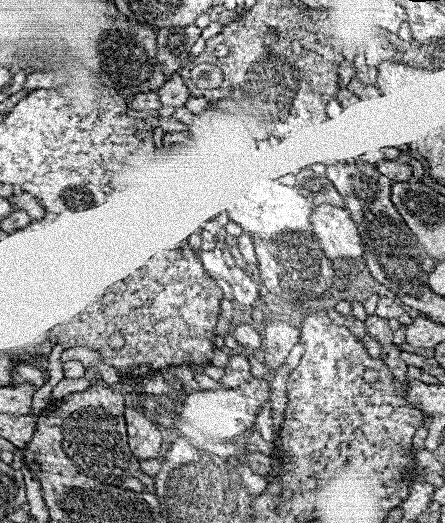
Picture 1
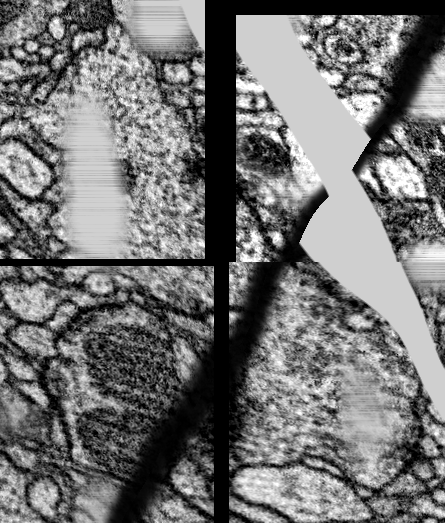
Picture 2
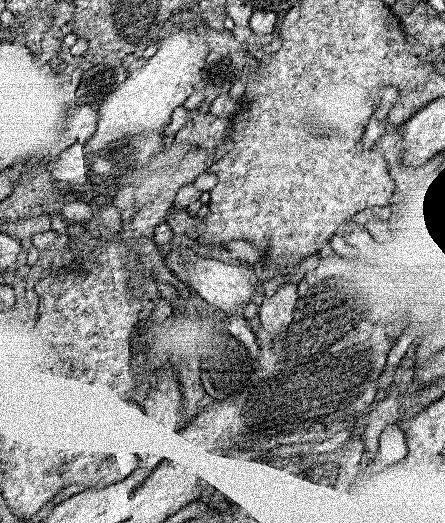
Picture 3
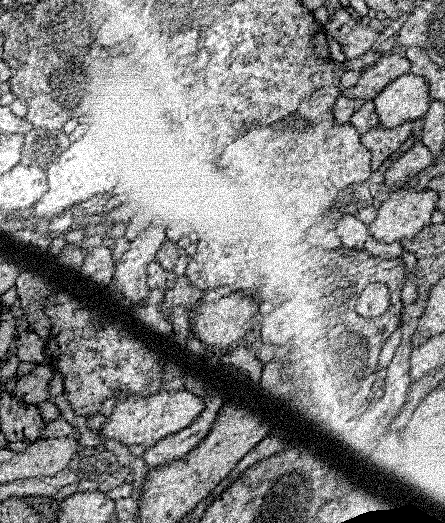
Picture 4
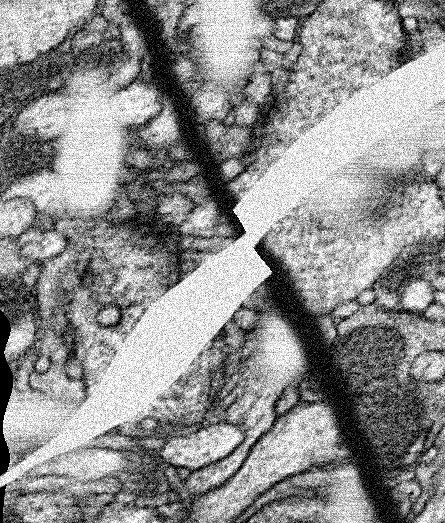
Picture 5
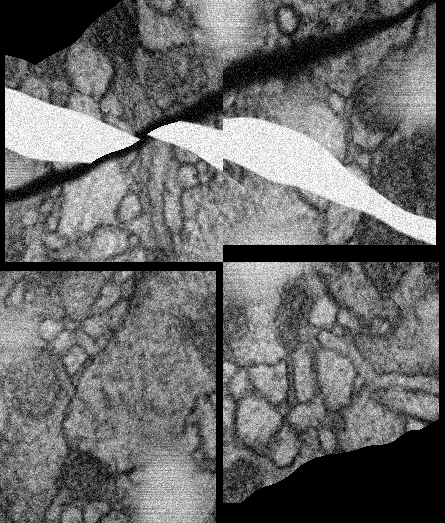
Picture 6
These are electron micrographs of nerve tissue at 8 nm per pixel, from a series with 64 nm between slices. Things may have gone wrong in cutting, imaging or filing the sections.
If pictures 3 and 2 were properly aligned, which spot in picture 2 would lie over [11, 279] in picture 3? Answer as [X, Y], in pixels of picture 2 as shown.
[444, 297]

